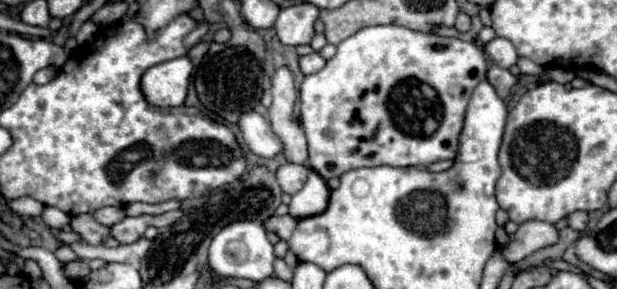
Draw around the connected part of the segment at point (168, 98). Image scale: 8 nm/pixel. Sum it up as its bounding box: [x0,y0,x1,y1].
[141,57,193,107]

